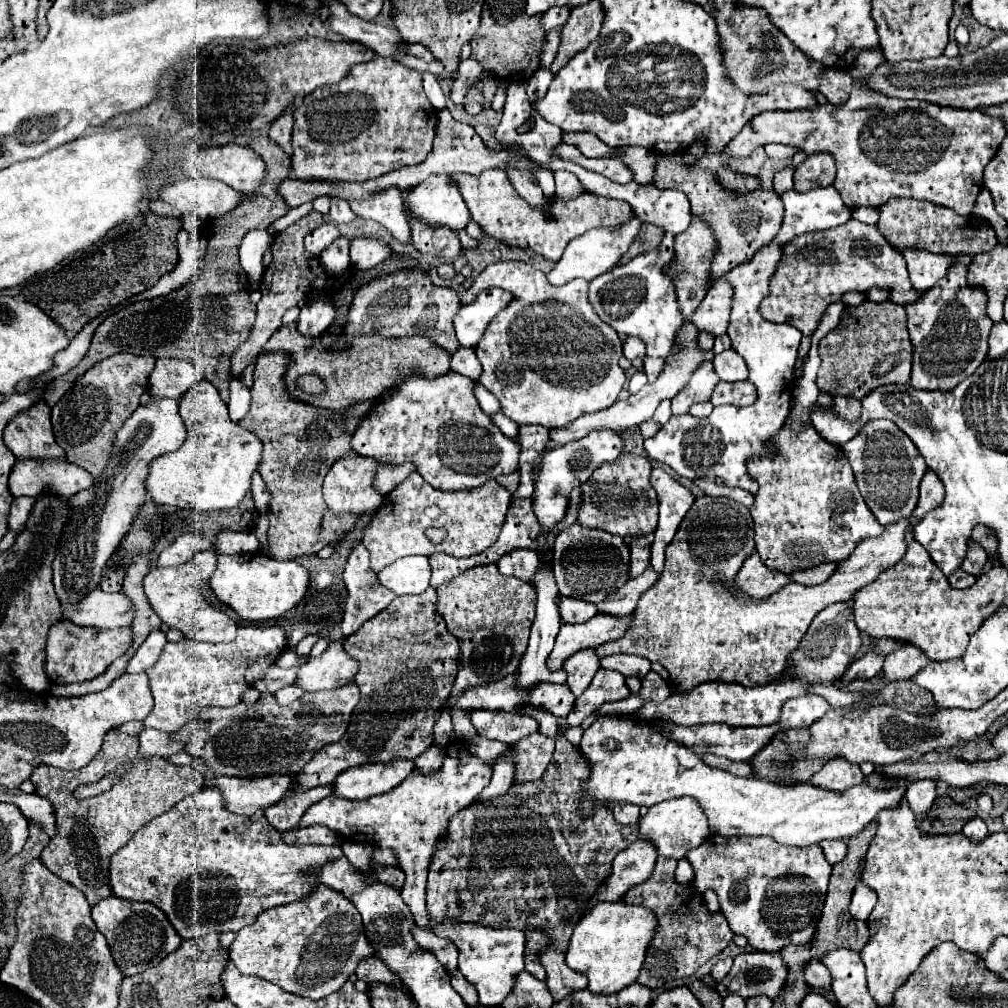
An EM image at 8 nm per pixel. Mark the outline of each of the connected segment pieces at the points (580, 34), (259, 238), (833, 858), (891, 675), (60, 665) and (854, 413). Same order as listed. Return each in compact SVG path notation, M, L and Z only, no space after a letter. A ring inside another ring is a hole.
M589 1L577 9L571 9L569 21L561 31L561 47L551 65L553 73L557 73L565 61L569 61L569 57L581 49L587 49L587 45L595 41L601 31L601 19L605 19L605 9L601 9L599 1Z
M255 229L247 233L247 239L241 243L241 249L239 249L241 267L253 285L261 283L261 277L265 273L263 253L271 245L271 241L273 241L273 235L267 229Z
M843 839L821 841L819 845L821 845L821 849L823 849L823 853L825 853L825 857L827 857L827 861L829 861L831 865L839 863L839 861L847 855L847 845L845 845L845 841L843 841Z
M903 645L901 649L893 651L887 655L885 659L885 677L887 681L897 681L897 679L911 679L917 671L921 671L925 665L929 663L929 659L925 657L925 653L921 655L921 651L913 645Z
M63 621L49 629L47 645L45 645L45 673L53 685L67 683L83 683L87 679L95 679L101 675L117 657L121 657L131 645L131 629L111 629L111 631L95 631L85 629L75 623Z
M837 395L837 397L833 397L831 409L833 409L833 413L837 413L837 417L841 417L845 421L857 421L857 417L861 415L861 401Z

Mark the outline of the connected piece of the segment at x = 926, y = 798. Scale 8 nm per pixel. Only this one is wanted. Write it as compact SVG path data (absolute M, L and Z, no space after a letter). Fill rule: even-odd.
M915 781L913 785L907 785L905 797L913 809L915 815L923 815L931 809L933 799L937 797L935 781Z

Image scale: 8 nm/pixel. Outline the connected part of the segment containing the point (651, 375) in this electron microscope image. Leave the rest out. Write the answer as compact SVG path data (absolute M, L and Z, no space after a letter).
M651 357L643 359L643 369L645 369L645 375L647 375L649 383L659 377L663 367L665 367L665 359L651 359Z

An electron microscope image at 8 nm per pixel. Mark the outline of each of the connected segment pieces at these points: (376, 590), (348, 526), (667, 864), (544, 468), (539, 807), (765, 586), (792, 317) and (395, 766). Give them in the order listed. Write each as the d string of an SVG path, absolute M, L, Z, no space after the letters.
M357 543L353 553L349 555L347 559L347 565L345 565L345 573L343 573L343 581L345 581L345 587L347 587L347 593L349 593L349 599L347 599L347 607L345 607L345 615L343 615L343 621L341 621L341 633L343 637L347 639L349 635L357 633L357 629L369 621L371 617L375 617L379 611L383 611L393 599L395 595L391 593L391 589L385 589L381 585L381 581L377 581L377 573L371 571L371 565L369 565L369 553L367 549L363 547L363 543Z
M261 353L255 365L251 409L239 423L263 441L259 473L271 493L271 505L267 513L267 547L261 549L261 553L275 557L277 561L315 555L337 537L349 533L359 521L359 515L355 513L333 513L328 509L323 501L322 485L327 469L351 451L349 441L353 437L353 429L361 425L361 417L365 417L365 413L377 403L377 399L363 401L353 405L353 413L339 413L339 417L333 417L327 409L297 401L289 395L283 379L287 365L287 353Z
M657 857L657 865L651 877L645 883L633 887L623 897L625 903L643 905L651 909L657 917L657 933L649 943L645 965L637 977L637 983L651 989L661 989L669 981L695 975L695 971L701 965L717 957L733 939L733 931L729 929L725 915L721 911L711 913L699 893L693 893L687 899L683 899L683 891L687 889L687 885L675 879L675 867L677 867L675 859Z
M593 431L585 439L561 445L553 451L547 451L541 459L541 471L535 479L535 501L533 501L533 511L541 523L541 527L551 529L557 525L567 509L567 495L573 487L579 487L585 483L593 469L597 469L605 461L615 461L621 453L623 439L613 433L613 431Z
M559 733L559 736L555 740L555 751L553 753L553 759L549 763L549 769L545 771L545 775L537 781L527 781L525 785L511 785L511 789L501 795L501 797L495 797L495 799L489 799L489 801L475 801L471 807L465 807L461 813L455 815L455 821L449 823L449 839L445 845L441 845L441 849L437 849L437 853L433 855L433 861L431 861L431 867L429 867L429 881L427 881L427 909L429 909L429 915L433 921L443 921L443 919L459 919L459 921L475 921L475 923L483 923L483 925L505 925L505 927L521 927L521 929L543 929L551 935L551 947L547 947L541 955L541 965L545 967L547 971L547 987L553 995L555 1001L561 1001L565 997L569 997L569 993L575 993L575 991L581 991L581 989L587 989L587 977L569 969L565 965L565 951L567 951L567 945L569 945L569 937L573 933L573 927L577 923L577 919L581 917L577 913L577 909L581 907L583 901L587 901L595 889L603 883L603 879L609 875L611 871L611 861L615 859L617 853L621 853L623 849L627 849L635 839L637 839L637 825L619 825L615 819L613 819L613 813L611 809L607 807L597 807L593 817L591 819L581 819L577 815L577 803L581 801L581 795L583 795L583 783L585 779L589 777L589 765L587 765L587 759L583 757L583 753L571 745L564 735Z
M757 553L749 555L743 567L739 569L739 573L733 577L733 589L753 599L765 599L787 583L789 583L789 577L779 571L767 569L763 561L757 557Z
M849 219L845 225L811 233L811 245L803 245L803 235L783 245L783 257L769 277L769 293L763 297L759 311L773 323L795 325L805 337L813 337L819 321L831 303L841 301L847 291L867 291L871 287L889 287L893 303L909 303L919 297L913 289L907 265L901 253L881 237L877 225L865 225Z
M393 761L389 765L359 765L357 769L347 769L345 773L339 773L337 779L331 783L331 795L345 797L345 799L365 799L379 793L385 793L399 785L413 769L413 761Z

